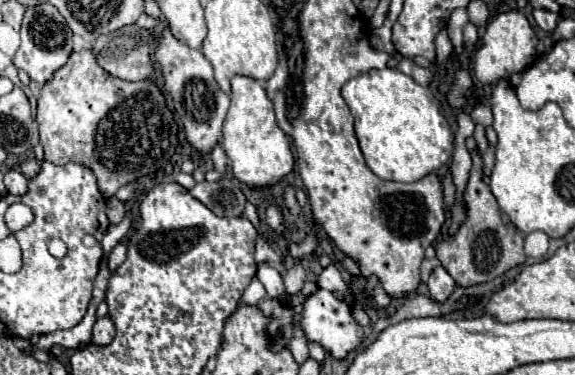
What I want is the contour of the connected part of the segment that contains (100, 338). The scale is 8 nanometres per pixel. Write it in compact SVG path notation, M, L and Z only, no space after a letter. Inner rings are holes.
M107 315L107 317L101 317L95 327L93 327L93 343L95 345L107 345L111 339L115 337L115 323L113 319Z

